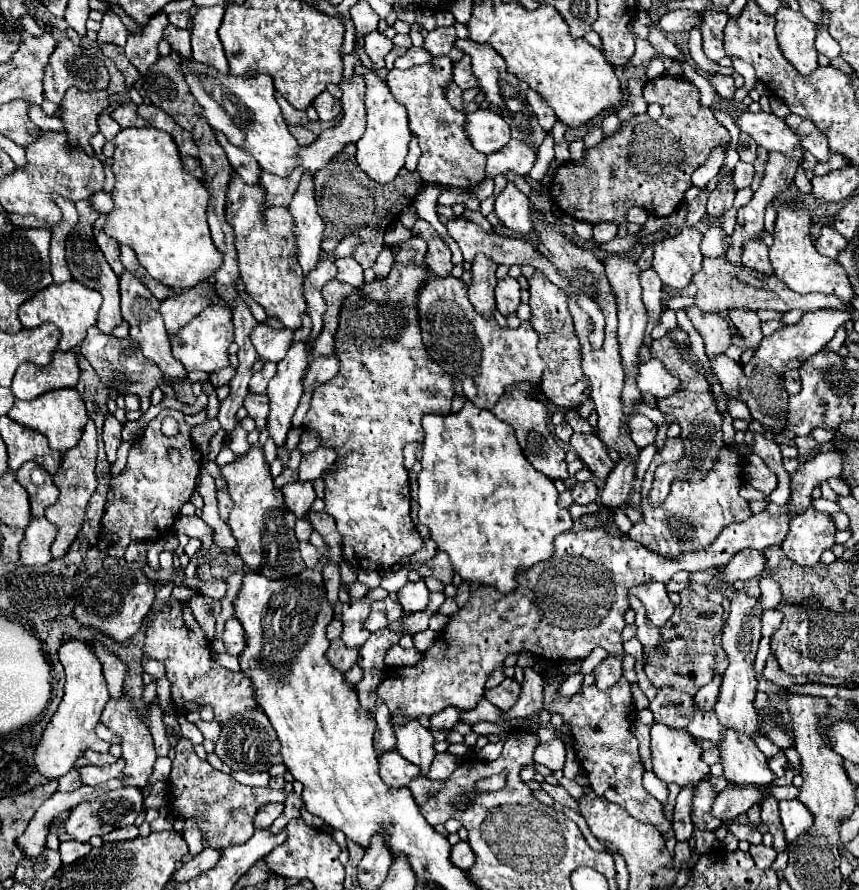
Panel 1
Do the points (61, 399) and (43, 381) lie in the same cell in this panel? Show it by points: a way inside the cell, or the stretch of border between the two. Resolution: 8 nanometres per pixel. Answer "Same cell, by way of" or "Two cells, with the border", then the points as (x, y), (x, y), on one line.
Two cells, with the border (16, 399), (22, 401), (31, 401), (41, 396), (41, 394), (45, 395), (47, 392), (50, 392), (51, 390), (75, 387)

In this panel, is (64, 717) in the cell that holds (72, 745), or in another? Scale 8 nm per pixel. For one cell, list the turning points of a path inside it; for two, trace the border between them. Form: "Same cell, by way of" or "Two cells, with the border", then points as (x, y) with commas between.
Same cell, by way of (69, 731)

